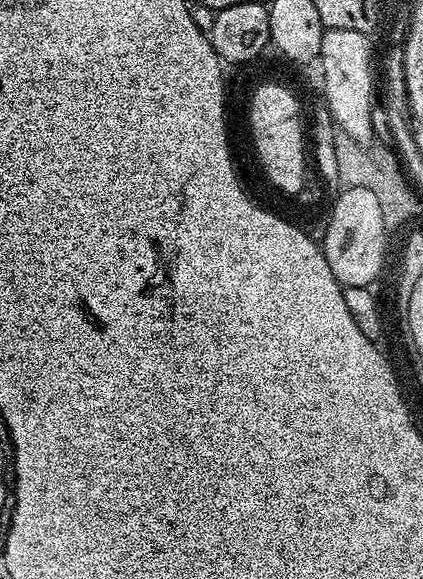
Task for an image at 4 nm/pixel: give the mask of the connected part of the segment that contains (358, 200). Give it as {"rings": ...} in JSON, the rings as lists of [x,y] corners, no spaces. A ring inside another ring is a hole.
{"rings":[[[349,189],[331,203],[332,225],[325,227],[322,240],[326,263],[332,265],[336,278],[347,287],[371,286],[371,281],[380,273],[384,248],[388,245],[388,237],[384,234],[385,210],[371,189]]]}

